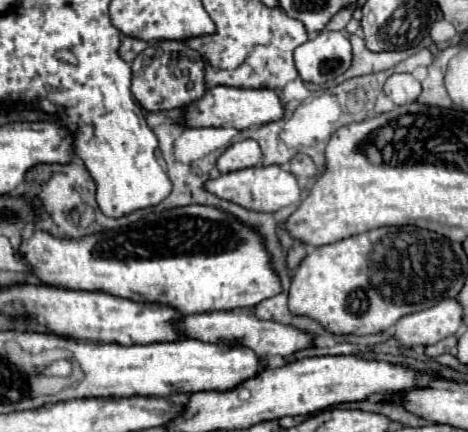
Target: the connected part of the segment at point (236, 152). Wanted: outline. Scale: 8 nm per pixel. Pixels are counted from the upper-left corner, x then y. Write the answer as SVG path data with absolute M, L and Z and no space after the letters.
M244 139L232 143L216 161L216 167L220 173L230 173L246 167L254 167L262 161L260 145L254 139Z

